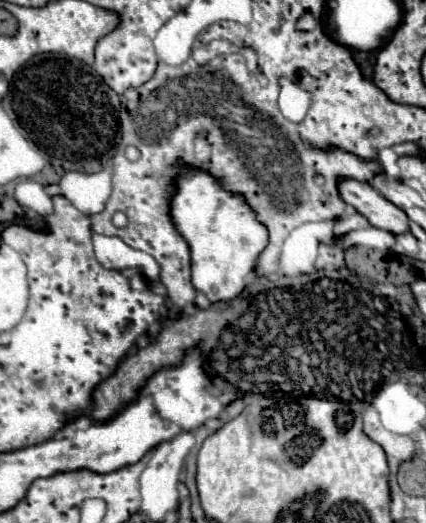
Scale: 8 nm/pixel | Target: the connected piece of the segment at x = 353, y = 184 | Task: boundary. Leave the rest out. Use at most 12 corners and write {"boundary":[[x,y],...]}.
{"boundary":[[339,179],[339,195],[371,225],[409,231],[407,215],[369,183]]}

